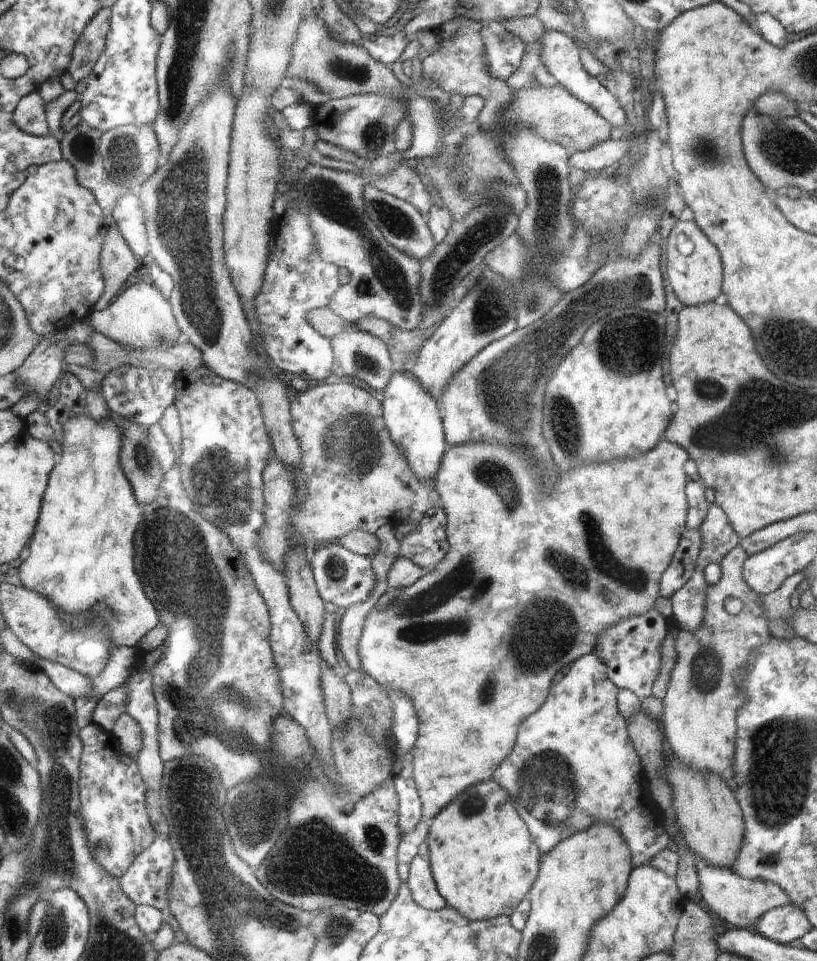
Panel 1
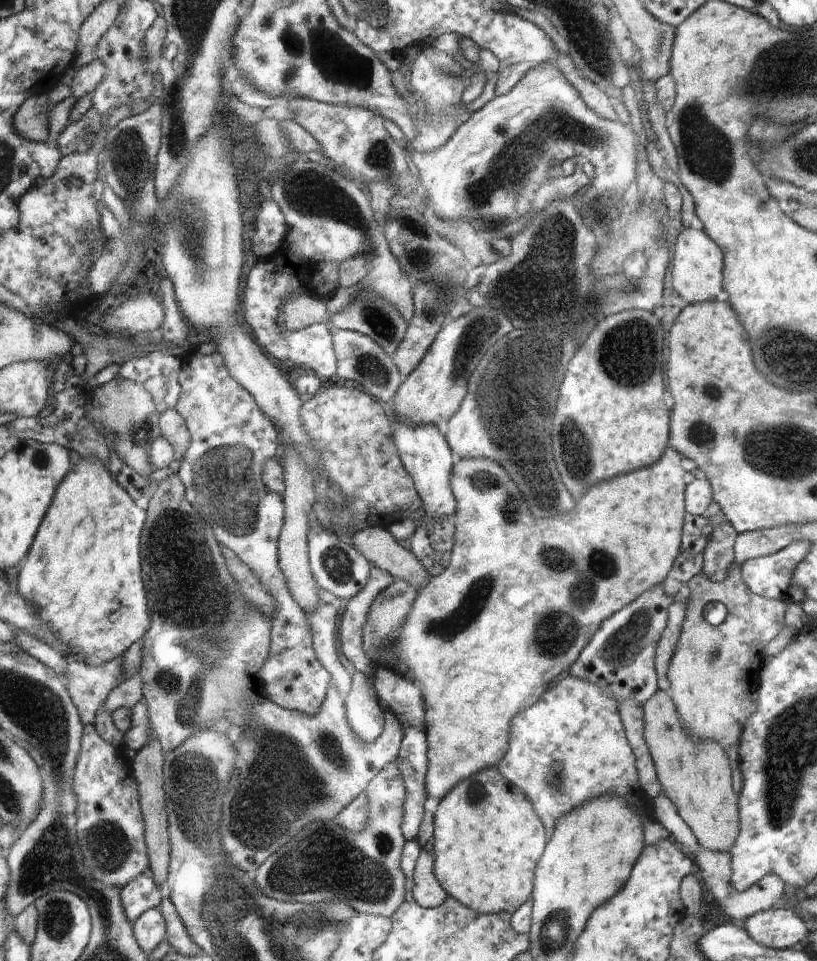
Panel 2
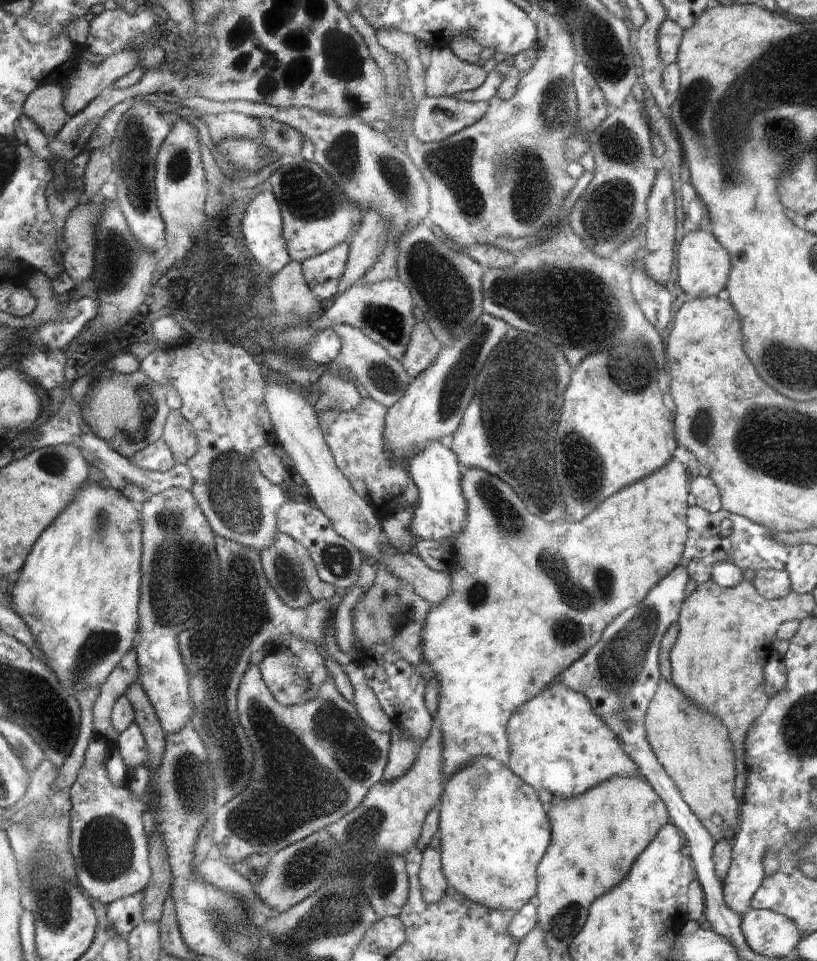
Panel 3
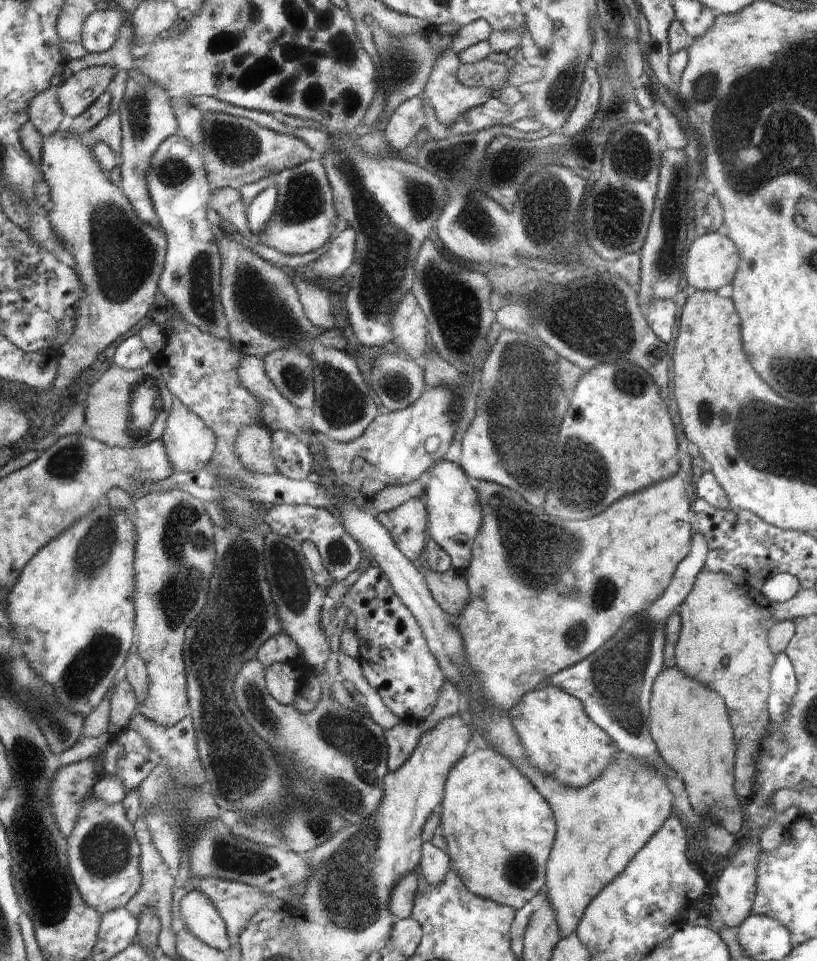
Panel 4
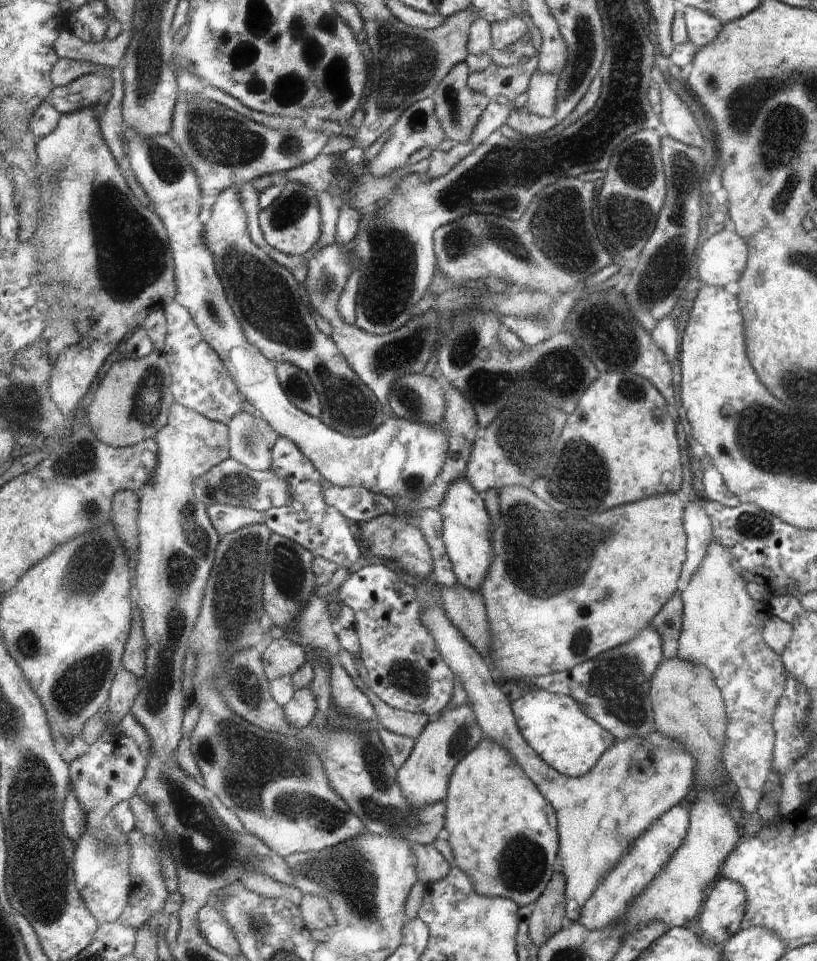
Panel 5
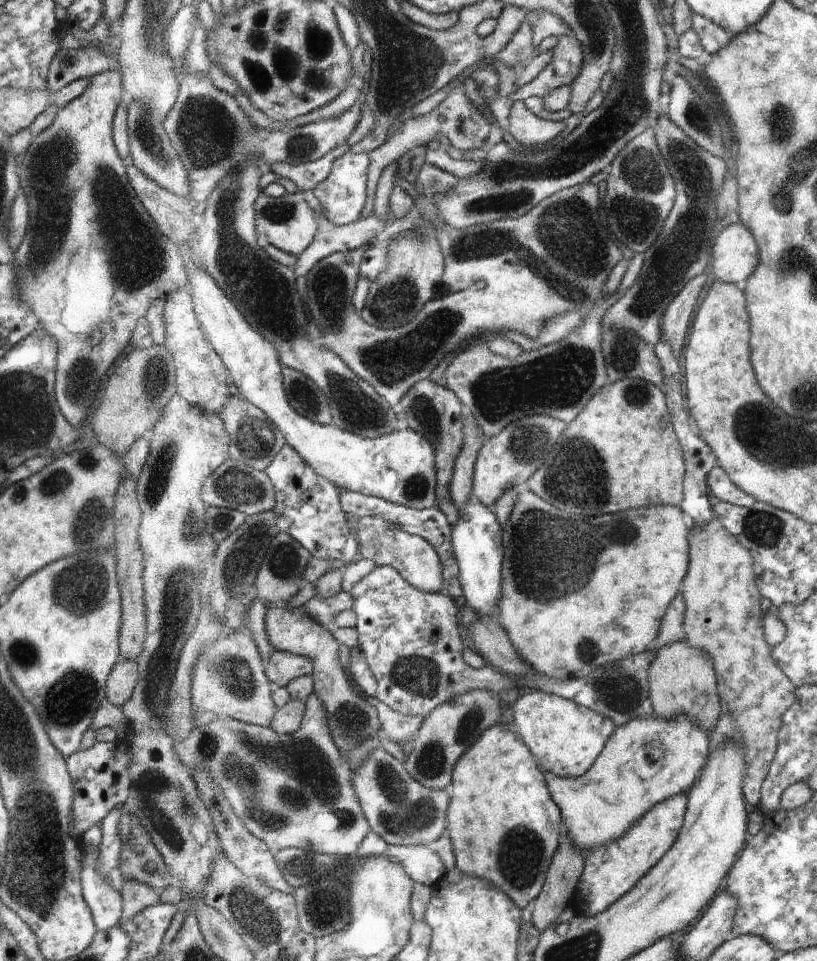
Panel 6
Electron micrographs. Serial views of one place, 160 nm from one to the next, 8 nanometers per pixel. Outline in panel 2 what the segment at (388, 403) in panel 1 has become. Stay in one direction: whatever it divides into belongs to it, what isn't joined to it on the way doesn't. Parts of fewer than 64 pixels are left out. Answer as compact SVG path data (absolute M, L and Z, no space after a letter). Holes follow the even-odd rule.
M401 419L392 420L393 439L396 441L398 452L409 475L413 477L417 492L421 495L425 507L424 518L419 521L406 519L397 524L391 523L389 531L401 543L406 544L414 531L428 521L435 518L454 518L457 511L456 497L453 495L452 480L452 452L444 440L444 436L438 432L436 426L422 425L414 427L403 423Z

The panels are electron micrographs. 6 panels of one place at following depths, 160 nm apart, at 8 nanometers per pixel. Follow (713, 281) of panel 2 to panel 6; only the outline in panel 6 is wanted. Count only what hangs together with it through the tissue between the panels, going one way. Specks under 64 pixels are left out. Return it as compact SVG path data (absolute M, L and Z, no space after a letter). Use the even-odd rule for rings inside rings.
M744 224L724 225L714 241L713 262L710 271L716 280L736 283L753 274L759 263L756 239Z

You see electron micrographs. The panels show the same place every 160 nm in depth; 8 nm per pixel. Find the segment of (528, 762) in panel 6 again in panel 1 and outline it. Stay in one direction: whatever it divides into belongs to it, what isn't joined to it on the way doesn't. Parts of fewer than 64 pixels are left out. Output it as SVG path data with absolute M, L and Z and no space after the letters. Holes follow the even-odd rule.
M490 778L486 782L473 784L472 787L466 791L462 791L452 803L450 803L444 810L433 816L431 823L429 824L429 834L427 835L426 842L428 844L429 863L433 874L434 882L440 894L445 898L448 906L454 907L458 912L461 912L465 917L469 917L470 920L484 920L493 919L499 916L510 916L520 906L522 899L526 894L529 894L530 888L533 888L534 882L538 876L538 862L541 862L540 849L537 843L533 840L532 833L529 831L529 827L526 824L526 820L523 819L521 808L519 807L519 798L510 794L507 789L502 787Z

